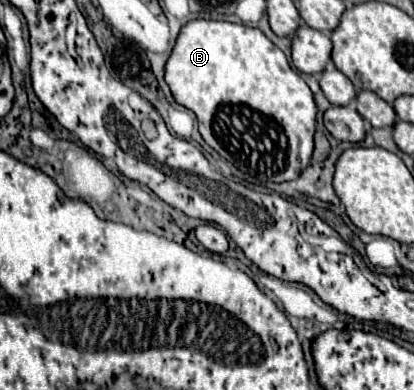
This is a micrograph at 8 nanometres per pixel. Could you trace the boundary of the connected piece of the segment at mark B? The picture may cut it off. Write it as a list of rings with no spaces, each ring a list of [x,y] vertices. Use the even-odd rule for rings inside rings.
[[[189,20],[181,28],[165,64],[165,82],[175,102],[195,112],[203,140],[241,172],[261,182],[285,182],[295,180],[309,166],[317,106],[309,86],[259,28],[223,20]]]

